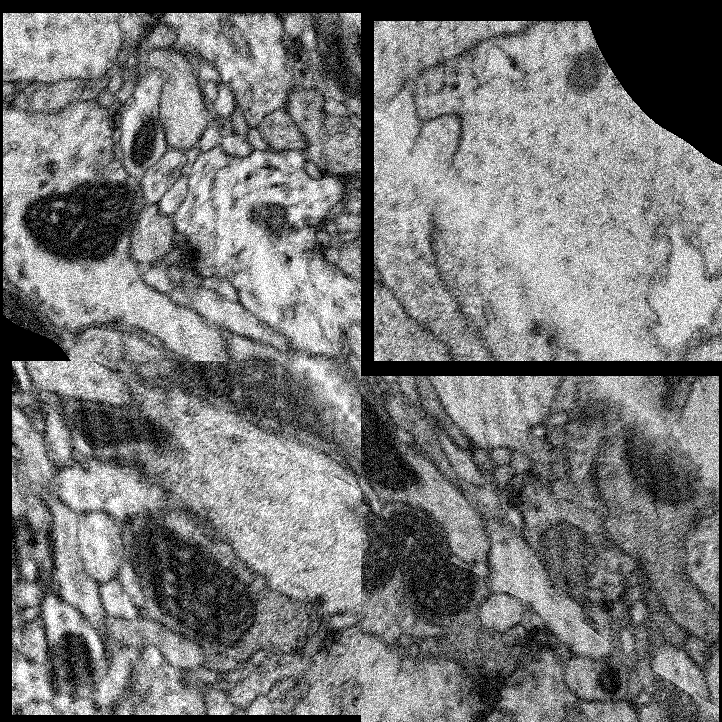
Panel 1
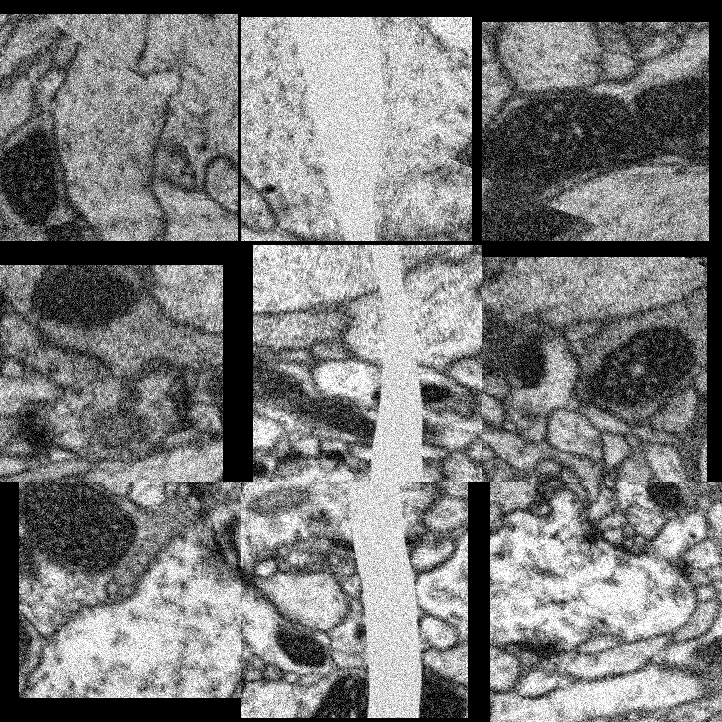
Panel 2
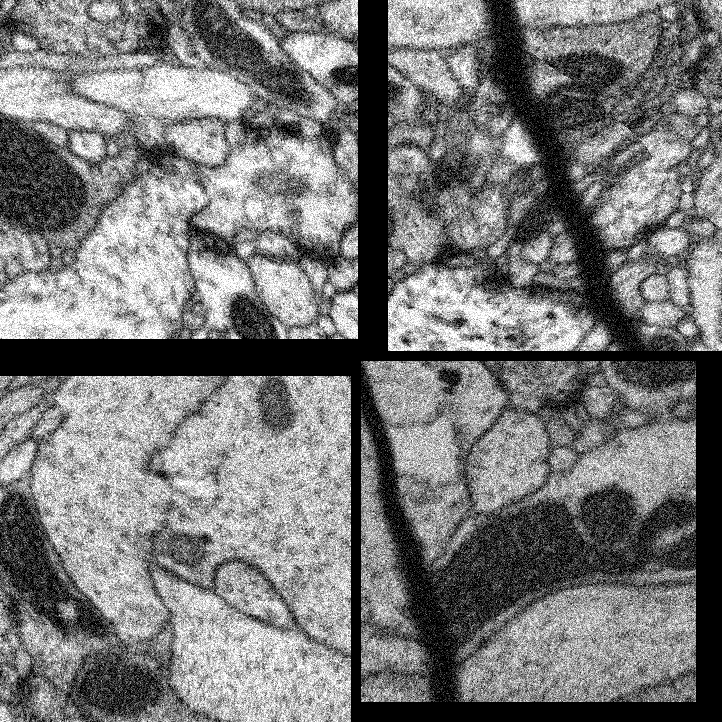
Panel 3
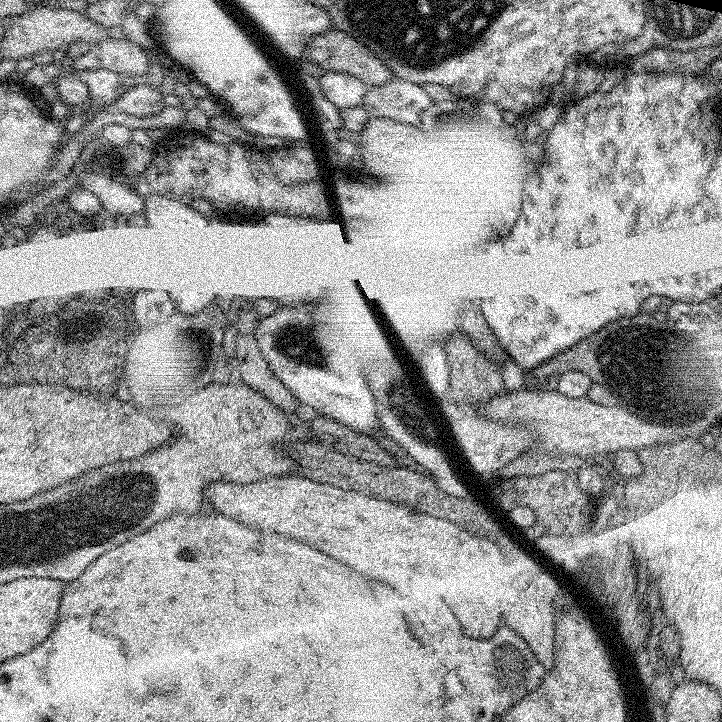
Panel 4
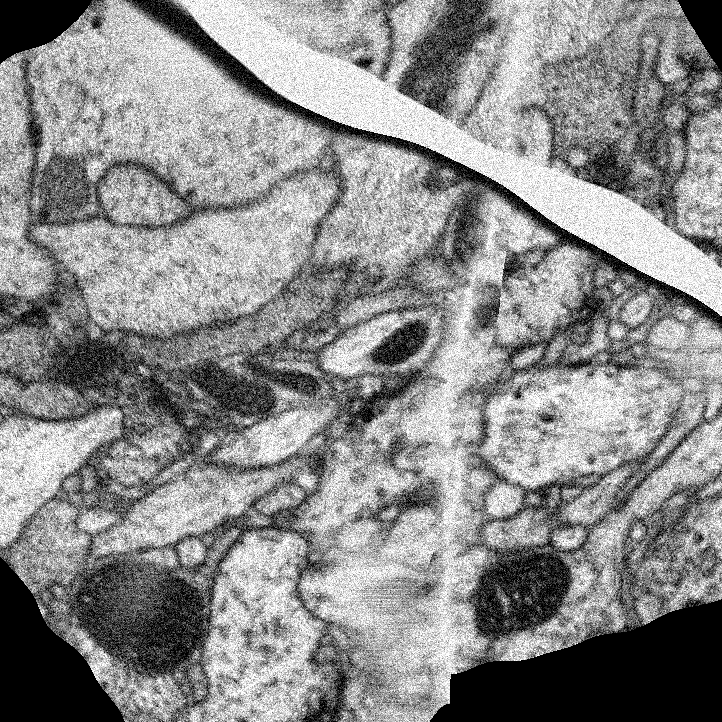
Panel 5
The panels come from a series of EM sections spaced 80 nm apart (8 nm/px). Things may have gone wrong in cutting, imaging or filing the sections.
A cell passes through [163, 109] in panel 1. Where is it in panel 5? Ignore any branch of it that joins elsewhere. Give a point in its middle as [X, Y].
[421, 538]

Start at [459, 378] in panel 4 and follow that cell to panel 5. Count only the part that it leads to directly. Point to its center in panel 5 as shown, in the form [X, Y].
[287, 495]

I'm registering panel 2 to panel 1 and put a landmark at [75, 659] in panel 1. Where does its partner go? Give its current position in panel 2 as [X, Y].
[671, 496]

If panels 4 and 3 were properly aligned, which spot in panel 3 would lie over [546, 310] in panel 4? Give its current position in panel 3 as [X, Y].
[153, 215]

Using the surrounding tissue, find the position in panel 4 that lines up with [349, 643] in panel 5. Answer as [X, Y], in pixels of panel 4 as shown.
[526, 145]

